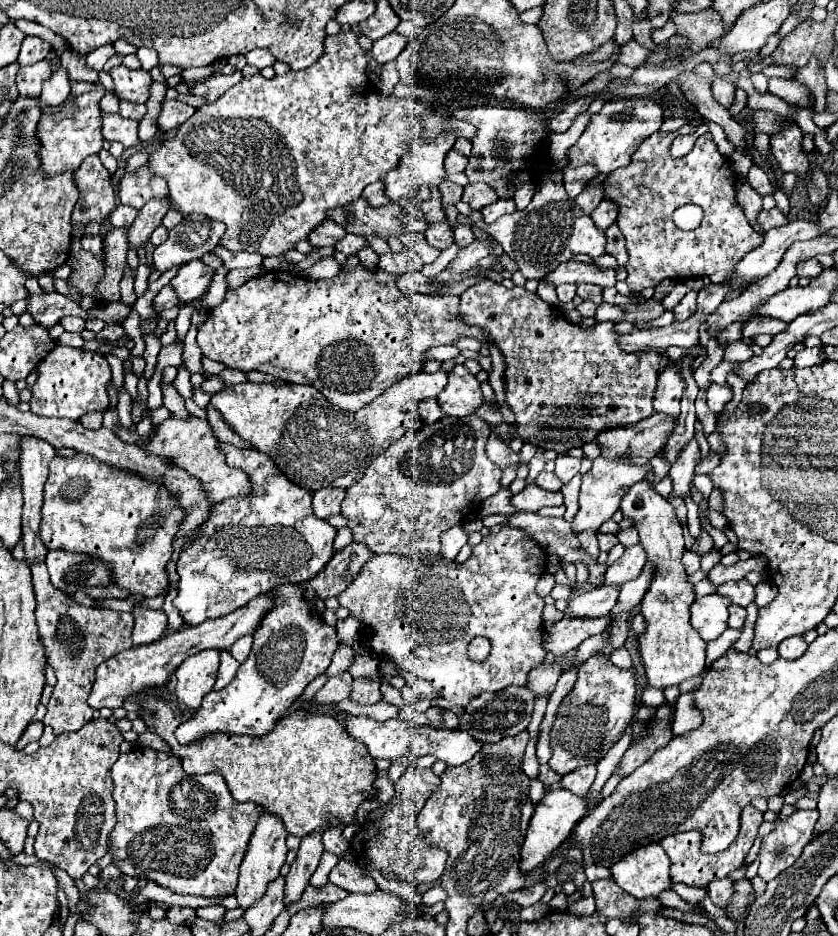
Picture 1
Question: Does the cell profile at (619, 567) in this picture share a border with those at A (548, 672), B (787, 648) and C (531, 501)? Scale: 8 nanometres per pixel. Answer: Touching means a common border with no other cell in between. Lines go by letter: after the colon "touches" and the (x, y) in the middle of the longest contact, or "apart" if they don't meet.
A: apart
B: apart
C: apart

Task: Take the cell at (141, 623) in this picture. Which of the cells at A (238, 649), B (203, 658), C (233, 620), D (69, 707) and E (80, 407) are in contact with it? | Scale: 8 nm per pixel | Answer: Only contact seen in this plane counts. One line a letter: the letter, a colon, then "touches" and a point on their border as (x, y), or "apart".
A: apart
B: apart
C: touches (151, 641)
D: touches (132, 628)
E: apart

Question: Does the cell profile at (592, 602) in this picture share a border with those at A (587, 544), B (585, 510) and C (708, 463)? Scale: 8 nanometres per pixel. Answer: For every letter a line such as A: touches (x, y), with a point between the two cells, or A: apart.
A: apart
B: apart
C: apart

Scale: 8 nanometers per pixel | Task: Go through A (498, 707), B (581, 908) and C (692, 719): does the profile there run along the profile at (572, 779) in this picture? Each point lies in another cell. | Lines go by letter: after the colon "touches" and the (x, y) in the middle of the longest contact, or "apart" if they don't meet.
A: apart
B: apart
C: apart

